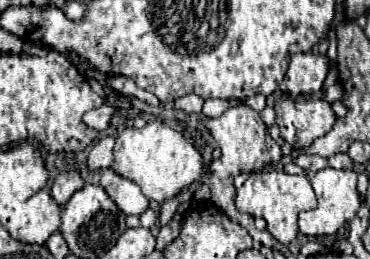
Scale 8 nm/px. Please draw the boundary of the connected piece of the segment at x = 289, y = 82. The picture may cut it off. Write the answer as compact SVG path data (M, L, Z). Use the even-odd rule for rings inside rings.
M298 53L292 55L290 67L279 88L288 95L311 95L322 89L326 73L330 69L330 59L320 53Z

